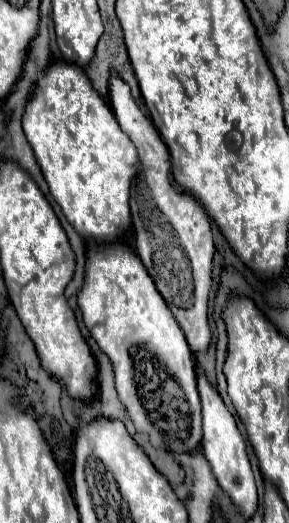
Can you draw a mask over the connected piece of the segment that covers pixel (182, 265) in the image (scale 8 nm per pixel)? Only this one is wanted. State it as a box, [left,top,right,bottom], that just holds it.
[109,72,215,352]

